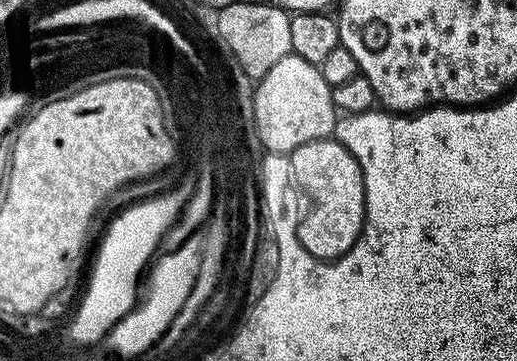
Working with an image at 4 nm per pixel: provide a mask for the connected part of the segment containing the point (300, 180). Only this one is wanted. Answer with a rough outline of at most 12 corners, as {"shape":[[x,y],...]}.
{"shape":[[336,138],[291,151],[313,207],[302,247],[339,258],[360,237],[364,177]]}

